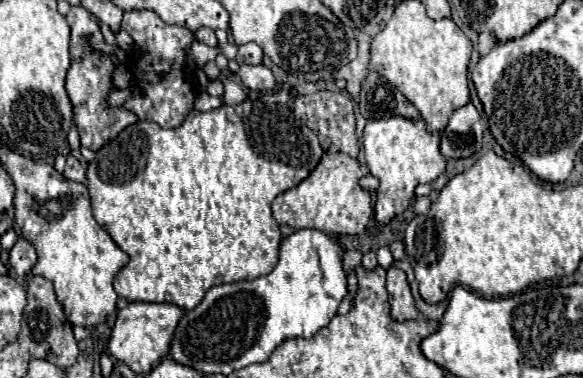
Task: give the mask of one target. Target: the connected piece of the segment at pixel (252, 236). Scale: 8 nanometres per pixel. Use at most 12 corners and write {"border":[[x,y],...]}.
{"border":[[288,105],[128,125],[88,165],[126,301],[276,267],[322,157]]}

